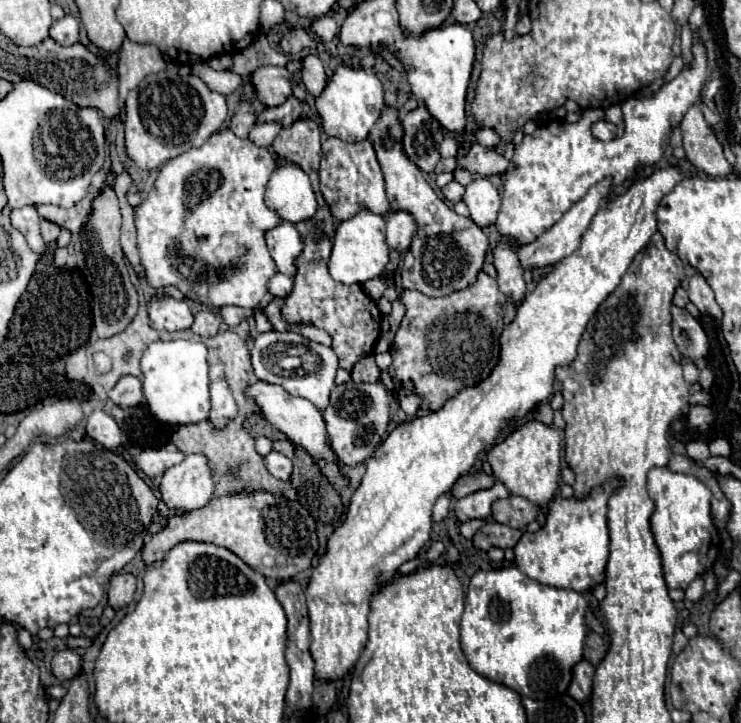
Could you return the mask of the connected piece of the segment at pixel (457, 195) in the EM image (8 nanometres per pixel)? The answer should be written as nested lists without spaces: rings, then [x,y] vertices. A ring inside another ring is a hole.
[[[452,180],[450,184],[446,184],[446,186],[442,188],[442,194],[444,194],[444,198],[446,198],[446,200],[450,200],[452,204],[456,204],[456,202],[458,202],[458,200],[462,200],[462,196],[464,196],[464,194],[462,194],[462,188],[465,187],[458,184],[456,180]]]

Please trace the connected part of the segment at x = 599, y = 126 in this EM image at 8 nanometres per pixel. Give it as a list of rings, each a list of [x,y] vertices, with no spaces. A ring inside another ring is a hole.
[[[600,120],[600,122],[592,124],[592,134],[598,140],[612,140],[612,138],[616,138],[616,126],[606,120]]]

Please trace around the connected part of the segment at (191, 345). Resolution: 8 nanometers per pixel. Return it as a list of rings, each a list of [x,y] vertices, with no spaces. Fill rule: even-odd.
[[[172,340],[154,342],[148,346],[140,362],[142,390],[150,408],[150,414],[164,424],[196,424],[208,418],[210,394],[208,394],[208,364],[206,346],[202,342]]]

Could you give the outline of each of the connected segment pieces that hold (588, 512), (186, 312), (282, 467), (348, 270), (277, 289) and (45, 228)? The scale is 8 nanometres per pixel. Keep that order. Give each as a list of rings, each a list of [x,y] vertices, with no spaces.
[[[610,480],[604,486],[592,490],[584,500],[556,496],[550,502],[550,512],[546,524],[534,534],[522,534],[520,544],[516,544],[516,566],[532,580],[556,586],[572,588],[576,592],[586,592],[592,586],[604,582],[604,570],[608,562],[608,524],[606,524],[606,504],[610,494],[616,490],[620,480]]]
[[[170,296],[166,298],[152,298],[148,304],[148,316],[150,324],[156,330],[186,330],[192,326],[192,312],[184,300],[174,300]]]
[[[270,452],[266,458],[264,458],[264,464],[268,468],[268,472],[274,476],[274,478],[280,478],[280,480],[288,480],[290,474],[292,474],[292,460],[286,458],[284,454],[280,452]]]
[[[368,210],[356,212],[356,216],[342,220],[334,234],[334,246],[330,256],[330,276],[342,284],[364,284],[376,278],[388,264],[388,244],[384,240],[386,220]]]
[[[276,274],[270,282],[268,282],[268,292],[272,292],[278,298],[286,298],[288,292],[292,290],[292,278],[284,276],[284,274]]]
[[[42,220],[42,222],[40,222],[40,226],[42,226],[42,236],[44,236],[44,240],[46,240],[48,244],[54,244],[54,240],[58,238],[60,226],[56,226],[56,224],[48,222],[48,220]]]

